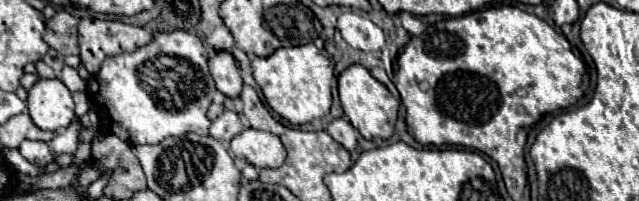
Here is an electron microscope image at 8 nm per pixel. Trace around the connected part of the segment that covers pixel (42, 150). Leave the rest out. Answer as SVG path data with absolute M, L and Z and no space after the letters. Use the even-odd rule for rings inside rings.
M24 141L20 145L20 153L26 161L34 163L34 165L48 165L54 161L54 155L50 151L50 147L42 141Z

